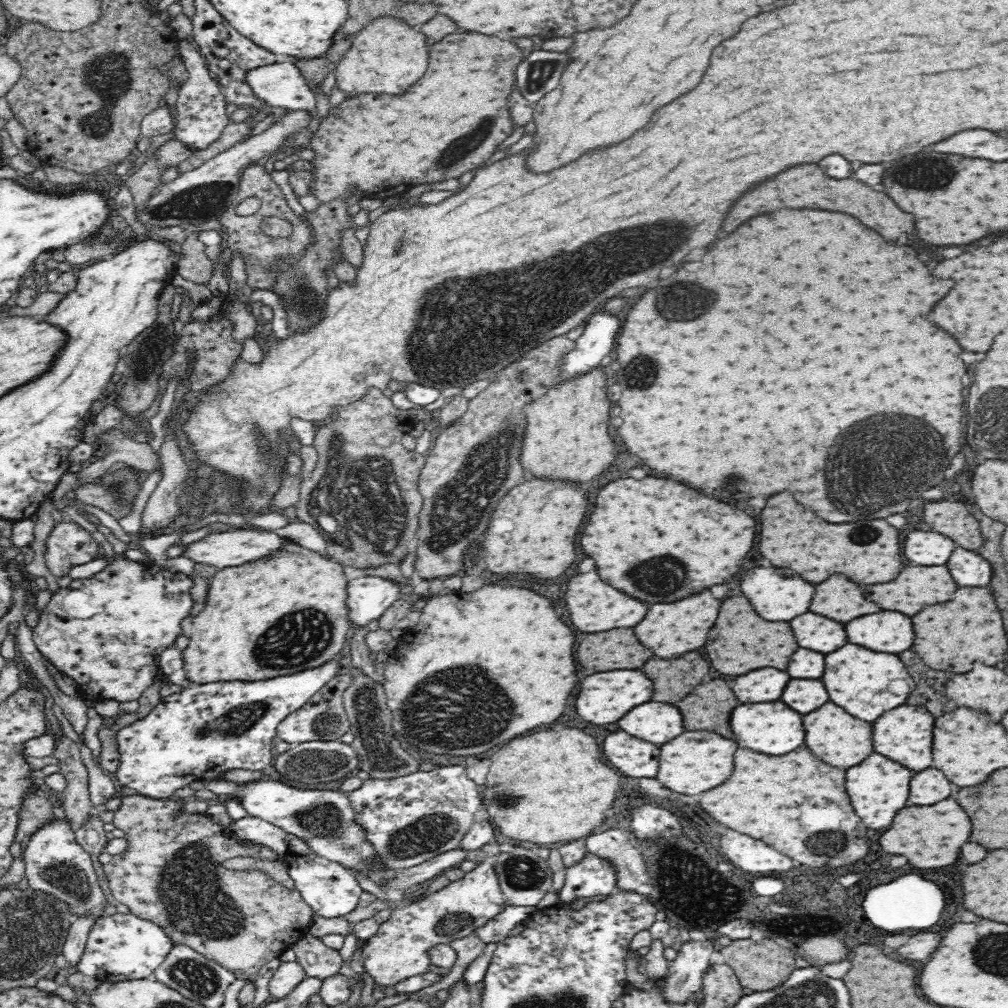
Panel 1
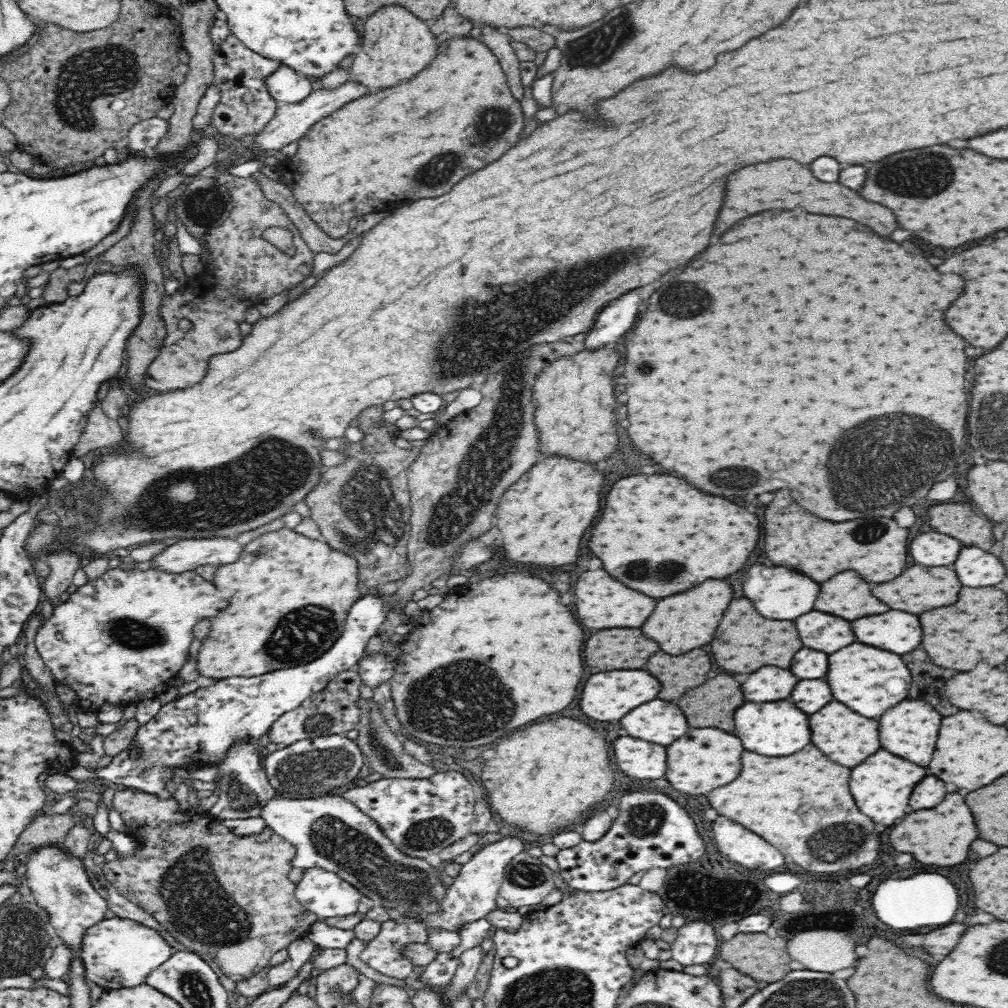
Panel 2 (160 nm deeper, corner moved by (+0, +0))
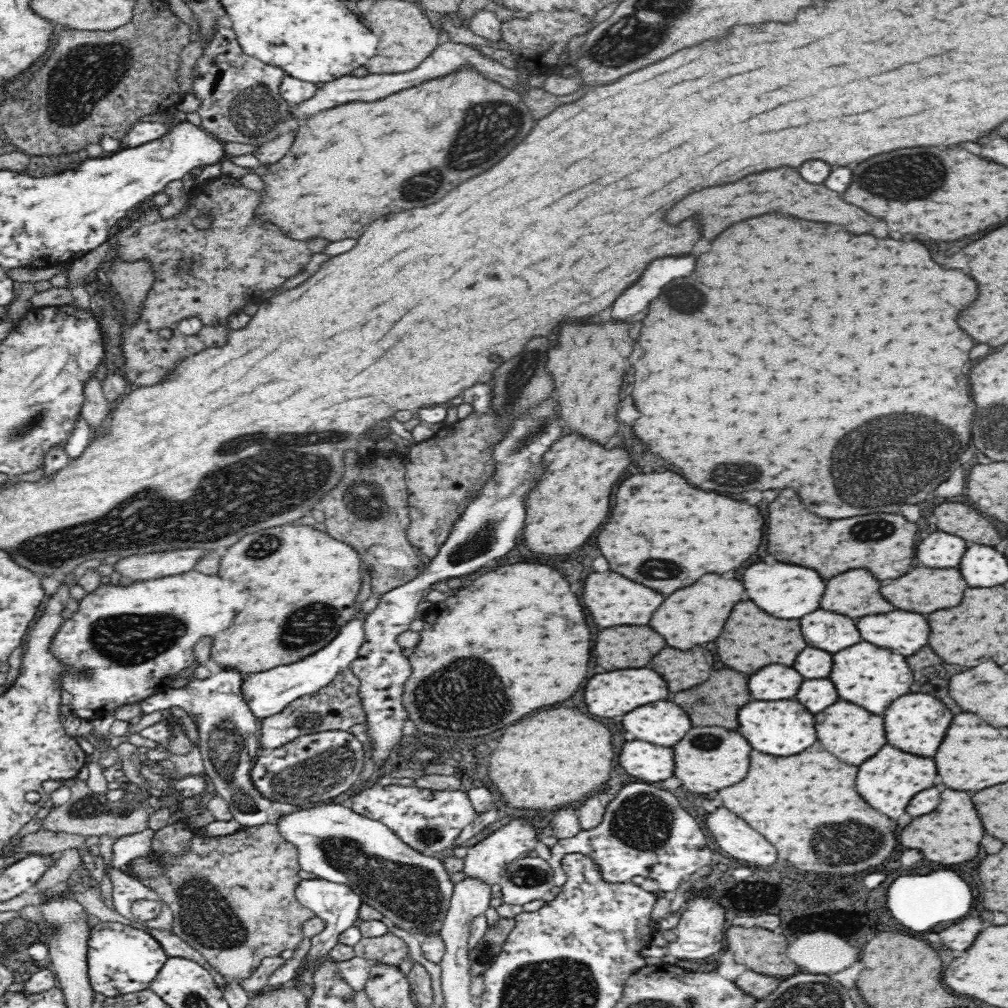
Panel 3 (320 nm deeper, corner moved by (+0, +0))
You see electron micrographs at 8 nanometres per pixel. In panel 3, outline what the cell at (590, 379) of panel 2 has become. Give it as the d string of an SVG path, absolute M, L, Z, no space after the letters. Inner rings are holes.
M612 320L596 324L562 324L556 348L547 352L547 369L554 379L564 428L570 426L568 430L571 432L579 432L600 444L606 444L608 438L618 430L616 410L626 372L626 358L634 346L634 340L630 340L630 326L630 322ZM606 384L610 384L610 396L606 396Z

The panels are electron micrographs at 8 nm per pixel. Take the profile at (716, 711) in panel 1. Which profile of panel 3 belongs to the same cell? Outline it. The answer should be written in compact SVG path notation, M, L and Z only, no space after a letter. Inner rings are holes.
M724 668L724 670L718 670L714 672L704 684L696 686L696 688L690 688L690 690L684 690L684 692L678 692L678 694L672 694L672 700L676 704L680 704L688 714L690 718L702 718L702 722L706 720L708 724L706 726L728 726L728 730L738 730L738 710L748 702L750 694L748 694L748 678L742 674L742 672L736 672L736 670L730 670L730 668ZM722 694L726 696L734 696L738 694L738 706L736 704L726 704L726 700L722 698Z

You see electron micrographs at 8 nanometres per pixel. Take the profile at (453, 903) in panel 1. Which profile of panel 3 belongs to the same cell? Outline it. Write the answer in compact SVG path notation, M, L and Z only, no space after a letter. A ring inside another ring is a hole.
M523 814L519 818L511 818L508 822L502 824L498 830L489 834L474 846L467 847L467 854L463 858L465 864L463 871L466 872L468 877L476 877L492 887L492 885L501 882L503 871L511 863L526 857L529 852L536 852L536 856L544 860L551 857L550 847L540 841L540 834L536 832L536 827Z

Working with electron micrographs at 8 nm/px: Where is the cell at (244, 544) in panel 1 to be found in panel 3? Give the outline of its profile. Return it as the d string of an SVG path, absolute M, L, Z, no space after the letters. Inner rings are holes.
M184 549L132 555L119 559L112 567L134 583L144 582L188 572L206 552L206 549Z

